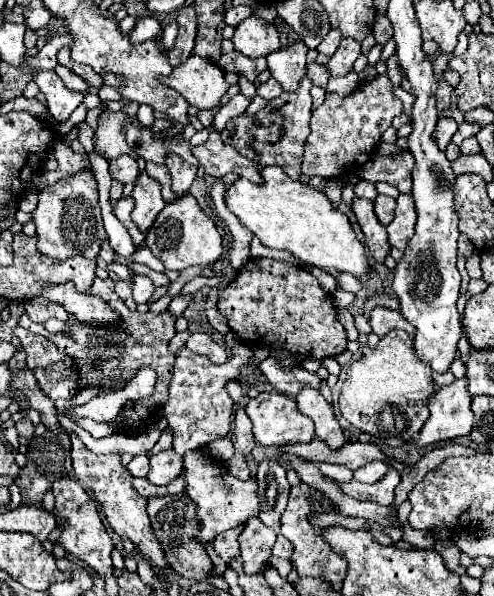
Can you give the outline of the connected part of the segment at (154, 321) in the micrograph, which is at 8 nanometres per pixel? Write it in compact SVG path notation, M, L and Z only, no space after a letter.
M94 279L94 285L90 289L92 295L98 297L106 297L106 303L122 317L122 323L118 327L84 327L82 323L74 321L72 317L68 319L72 331L70 333L58 333L58 335L49 335L43 324L34 323L26 314L18 319L18 325L28 329L36 335L44 336L50 339L62 353L74 357L76 361L76 369L84 371L80 385L86 387L94 387L98 385L102 389L102 393L110 393L110 387L116 381L130 381L132 375L144 367L144 365L152 365L152 369L156 369L158 373L158 381L156 381L156 389L154 395L150 399L144 399L142 403L128 403L122 409L122 415L126 417L126 423L120 429L132 431L132 433L142 433L146 429L150 429L150 421L154 419L154 413L158 411L158 405L162 407L162 403L168 399L168 385L172 379L172 367L174 367L174 355L168 349L168 341L176 335L174 329L174 319L168 311L162 311L158 315L154 313L138 313L138 311L130 311L124 301L114 293L114 281L112 279Z

